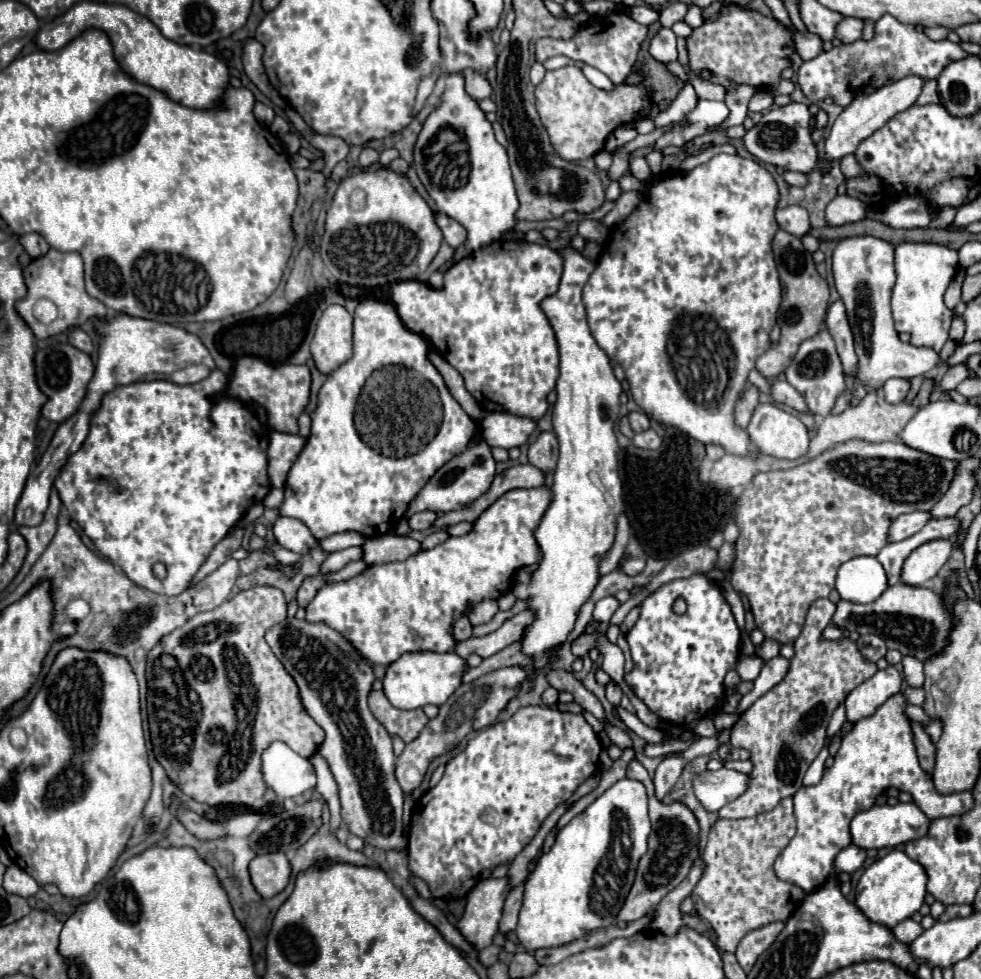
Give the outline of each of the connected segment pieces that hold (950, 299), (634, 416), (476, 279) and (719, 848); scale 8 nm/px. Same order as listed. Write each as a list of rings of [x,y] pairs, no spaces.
[[[960,269],[960,273],[952,279],[952,285],[948,287],[948,293],[944,295],[944,303],[950,309],[954,309],[960,303],[960,287],[962,287],[962,281],[964,281],[964,271]]]
[[[632,411],[632,413],[628,413],[628,419],[630,419],[630,425],[632,425],[634,433],[644,431],[644,429],[650,427],[650,421],[648,421],[648,417],[646,417],[642,411]]]
[[[494,241],[486,249],[470,253],[444,275],[444,287],[432,289],[420,281],[400,281],[390,287],[400,321],[426,337],[432,347],[464,377],[466,389],[484,411],[512,413],[540,421],[548,409],[546,395],[558,379],[558,345],[554,331],[540,309],[540,301],[556,293],[562,275],[562,257],[546,245],[528,241]]]
[[[792,797],[782,799],[776,805],[776,809],[768,813],[760,813],[748,819],[718,819],[718,823],[712,827],[708,845],[702,855],[702,859],[706,861],[706,871],[698,881],[698,885],[694,887],[692,899],[696,903],[696,911],[700,913],[700,917],[710,921],[712,929],[716,931],[720,951],[736,951],[740,939],[746,933],[774,921],[786,921],[794,913],[796,905],[800,905],[800,901],[804,899],[806,893],[792,883],[780,881],[772,867],[780,851],[790,843],[794,835],[796,835],[796,817],[794,817]]]

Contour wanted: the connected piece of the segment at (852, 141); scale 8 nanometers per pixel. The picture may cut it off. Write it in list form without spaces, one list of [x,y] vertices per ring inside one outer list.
[[[908,75],[900,81],[894,81],[890,85],[884,85],[880,91],[874,93],[864,93],[864,91],[856,91],[856,95],[852,97],[850,105],[844,107],[844,111],[838,115],[836,123],[830,129],[830,135],[826,139],[826,159],[842,159],[848,153],[854,153],[856,147],[860,145],[860,141],[868,139],[876,129],[884,127],[894,115],[910,109],[912,105],[916,105],[924,85],[928,83],[926,77],[920,75]]]

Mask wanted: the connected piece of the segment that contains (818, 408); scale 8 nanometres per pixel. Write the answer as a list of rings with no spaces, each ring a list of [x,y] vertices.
[[[822,329],[820,333],[816,333],[814,337],[806,339],[800,345],[794,361],[786,369],[786,381],[804,395],[804,399],[808,401],[808,407],[814,415],[826,417],[830,413],[836,397],[846,389],[846,381],[844,381],[844,371],[842,371],[838,353],[836,353],[834,339],[826,329]]]

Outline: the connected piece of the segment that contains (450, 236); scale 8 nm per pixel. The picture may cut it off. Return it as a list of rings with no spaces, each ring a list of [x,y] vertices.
[[[436,213],[436,225],[442,229],[442,235],[444,235],[444,241],[450,245],[450,247],[460,247],[466,239],[466,229],[454,221],[452,217],[444,215],[444,213]]]

